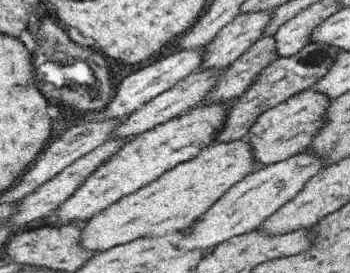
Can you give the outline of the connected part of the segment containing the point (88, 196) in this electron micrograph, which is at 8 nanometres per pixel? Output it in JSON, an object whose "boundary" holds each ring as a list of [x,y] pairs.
{"boundary":[[[226,101],[198,105],[176,118],[154,126],[152,130],[132,137],[116,151],[116,154],[112,154],[106,162],[97,166],[96,170],[80,183],[76,192],[51,212],[48,216],[50,226],[66,225],[70,220],[88,220],[117,200],[147,186],[176,165],[198,156],[203,148],[214,144],[215,134],[229,111],[228,106],[229,102]]]}

